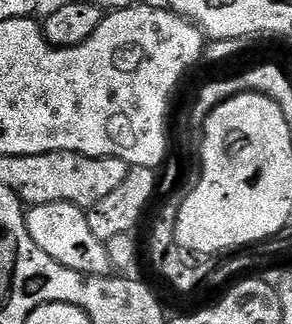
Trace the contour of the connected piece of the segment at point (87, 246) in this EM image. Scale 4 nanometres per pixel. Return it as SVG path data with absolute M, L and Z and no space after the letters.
M44 203L26 209L26 226L28 235L56 263L64 267L72 267L72 271L91 273L92 275L107 276L111 272L110 260L106 243L92 235L92 227L88 227L86 210L72 203Z

